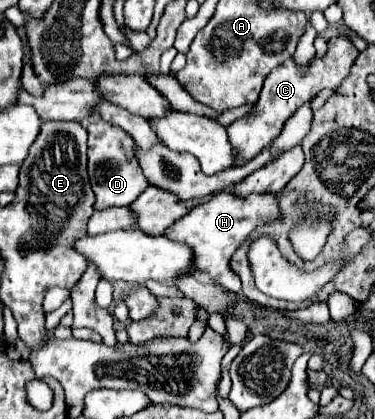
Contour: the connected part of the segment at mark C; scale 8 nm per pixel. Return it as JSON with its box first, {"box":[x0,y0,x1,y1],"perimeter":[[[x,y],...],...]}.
{"box":[227,37,359,165],"perimeter":[[[331,37],[329,39],[329,51],[323,59],[315,57],[315,61],[311,63],[311,67],[307,69],[307,77],[303,77],[297,69],[297,65],[293,63],[293,59],[287,59],[281,67],[275,67],[269,77],[265,79],[263,91],[259,95],[259,101],[255,103],[253,115],[251,117],[243,117],[235,123],[231,123],[227,127],[229,133],[229,143],[233,147],[233,155],[235,155],[235,165],[245,165],[249,163],[255,155],[259,155],[267,145],[271,145],[271,141],[281,133],[283,123],[309,99],[313,99],[321,89],[337,89],[343,79],[347,79],[355,59],[357,59],[359,51],[351,45],[351,41],[347,41],[345,37]]]}

